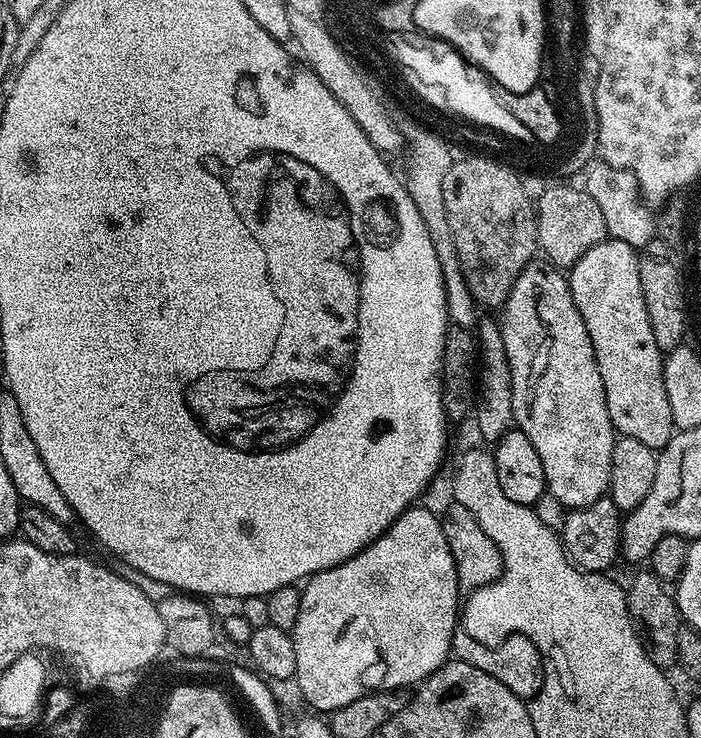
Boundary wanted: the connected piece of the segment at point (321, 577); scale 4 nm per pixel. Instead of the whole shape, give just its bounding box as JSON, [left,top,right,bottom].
[290,506,462,713]

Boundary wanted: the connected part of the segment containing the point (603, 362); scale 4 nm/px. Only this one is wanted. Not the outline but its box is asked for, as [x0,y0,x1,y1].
[567,240,674,450]

